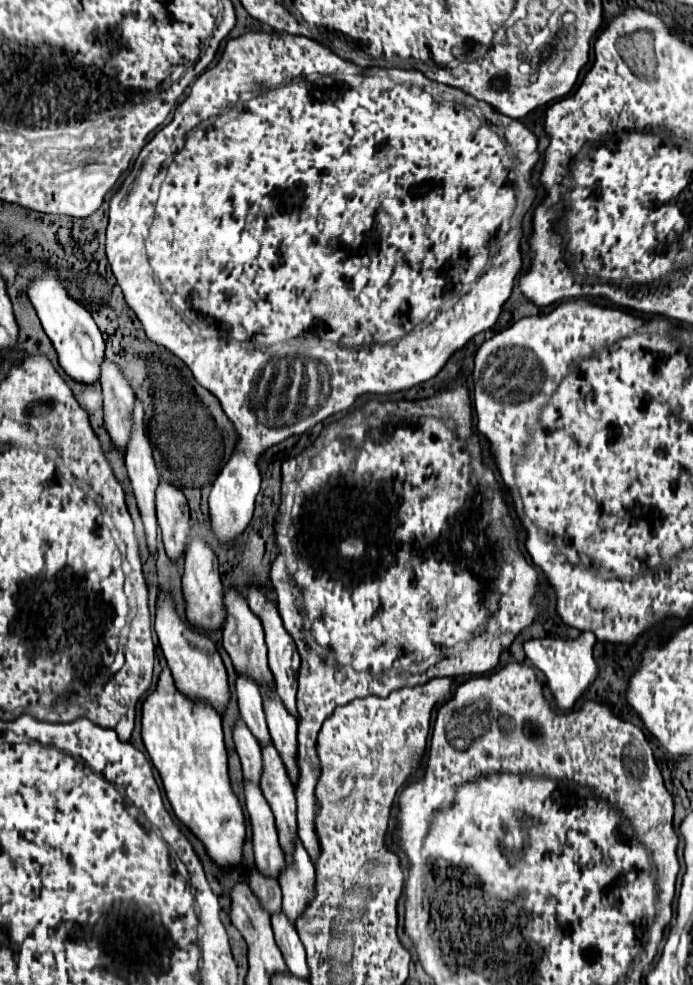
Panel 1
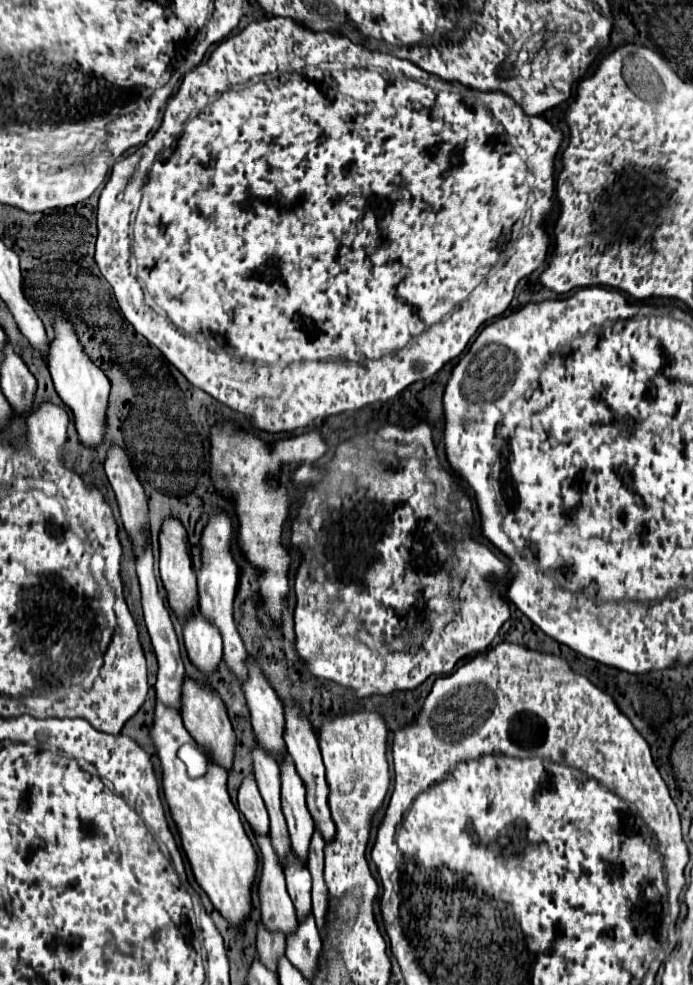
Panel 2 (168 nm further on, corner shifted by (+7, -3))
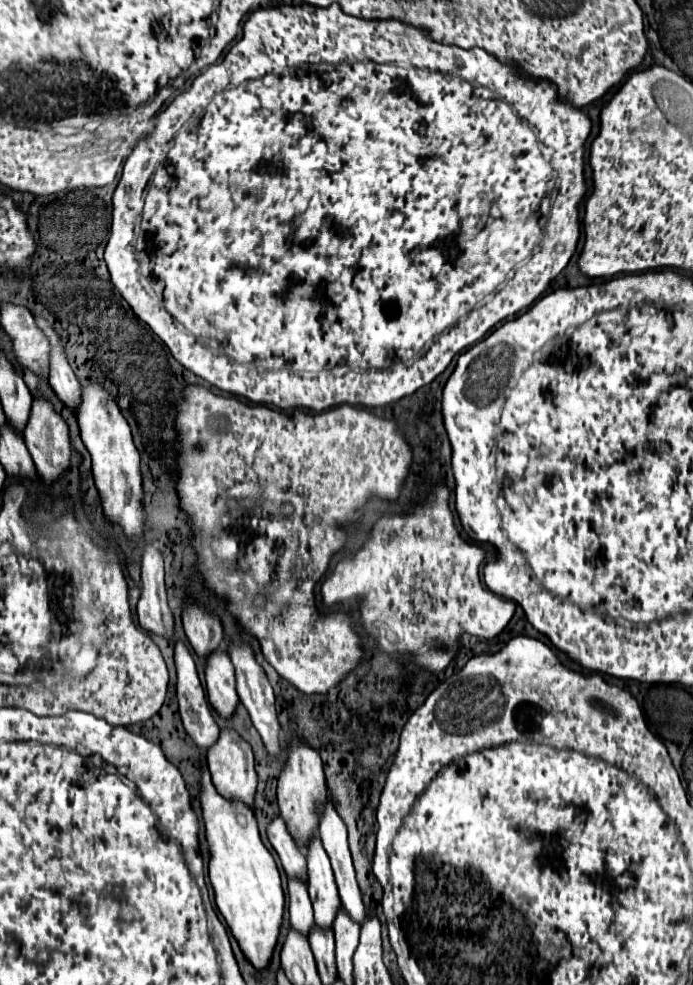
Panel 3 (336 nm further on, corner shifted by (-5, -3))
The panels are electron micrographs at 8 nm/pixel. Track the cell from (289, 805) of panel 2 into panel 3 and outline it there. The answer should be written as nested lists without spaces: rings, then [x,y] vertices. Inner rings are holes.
[[[313,837],[307,847],[307,877],[309,897],[315,909],[315,923],[331,927],[333,913],[337,913],[337,905],[341,905],[341,901],[329,857],[319,837]]]

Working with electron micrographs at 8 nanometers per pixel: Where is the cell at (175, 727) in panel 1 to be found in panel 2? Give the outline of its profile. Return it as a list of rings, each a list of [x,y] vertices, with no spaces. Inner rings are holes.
[[[157,701],[155,707],[155,719],[151,727],[151,737],[157,747],[157,757],[163,767],[163,789],[165,799],[171,809],[171,817],[175,819],[179,833],[181,833],[181,845],[183,851],[191,863],[195,881],[199,887],[209,895],[213,907],[237,929],[243,929],[245,921],[251,915],[251,887],[257,877],[259,857],[249,841],[243,823],[241,813],[235,809],[235,805],[229,799],[227,793],[227,773],[223,767],[209,761],[209,767],[205,775],[193,779],[187,775],[181,759],[177,757],[177,751],[181,745],[197,745],[193,737],[187,733],[181,715],[175,709],[169,709]]]

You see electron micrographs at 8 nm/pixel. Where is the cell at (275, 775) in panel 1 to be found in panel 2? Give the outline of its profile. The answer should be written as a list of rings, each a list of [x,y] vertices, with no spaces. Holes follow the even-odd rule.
[[[293,851],[287,855],[287,891],[295,905],[297,919],[305,917],[305,913],[311,913],[311,873],[299,863],[299,859],[293,855]]]

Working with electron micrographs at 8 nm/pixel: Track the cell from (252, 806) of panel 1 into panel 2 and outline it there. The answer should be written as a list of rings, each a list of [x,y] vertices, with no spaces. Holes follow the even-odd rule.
[[[257,835],[257,845],[263,855],[263,871],[259,881],[263,925],[271,933],[283,933],[287,937],[289,933],[293,933],[293,925],[297,925],[293,901],[289,899],[285,877],[271,847],[271,839]]]

